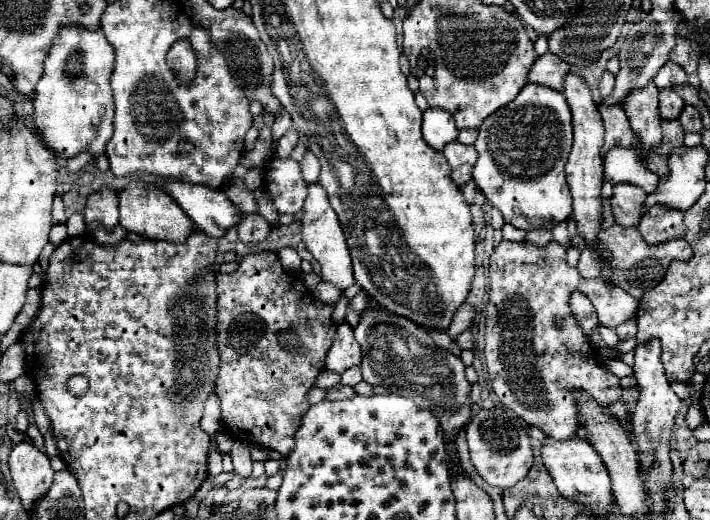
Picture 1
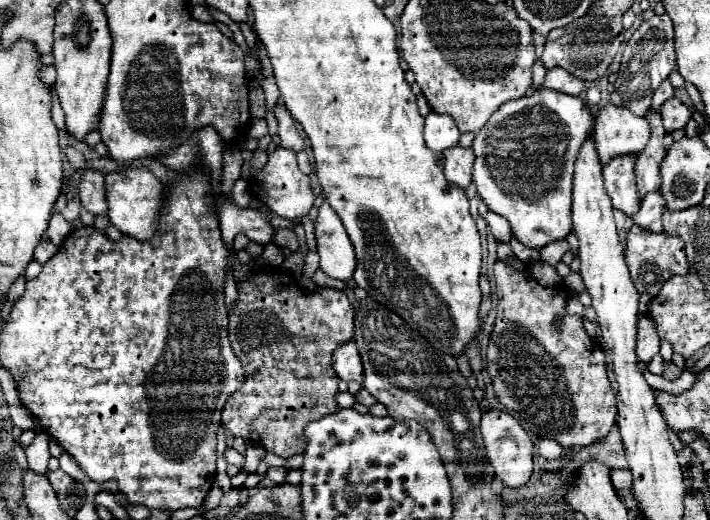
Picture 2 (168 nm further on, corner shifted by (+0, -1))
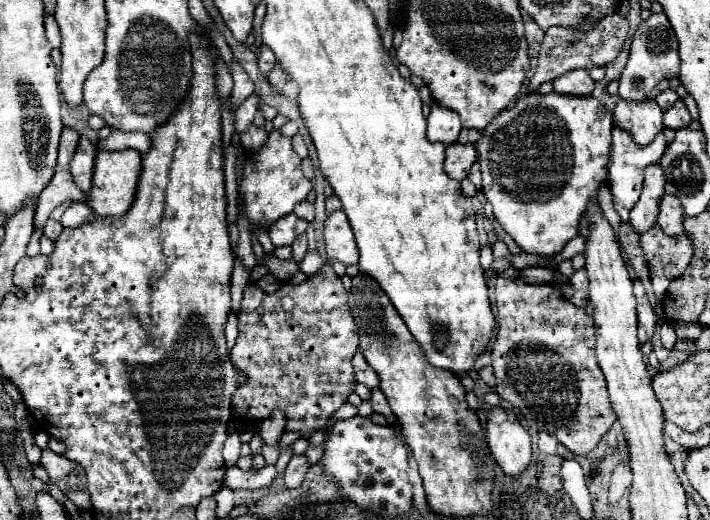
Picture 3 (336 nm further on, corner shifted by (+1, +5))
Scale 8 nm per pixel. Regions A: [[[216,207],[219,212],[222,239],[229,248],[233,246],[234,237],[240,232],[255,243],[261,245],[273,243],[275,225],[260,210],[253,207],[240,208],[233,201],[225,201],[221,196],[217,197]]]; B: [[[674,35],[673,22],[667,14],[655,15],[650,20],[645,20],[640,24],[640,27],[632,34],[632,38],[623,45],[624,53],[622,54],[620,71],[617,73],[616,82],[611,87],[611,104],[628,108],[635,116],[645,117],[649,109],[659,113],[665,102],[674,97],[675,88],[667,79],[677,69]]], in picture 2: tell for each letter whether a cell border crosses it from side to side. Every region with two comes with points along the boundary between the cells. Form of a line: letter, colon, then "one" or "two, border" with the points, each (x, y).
A: one
B: two, border (667, 79), (653, 92), (650, 100), (651, 108)

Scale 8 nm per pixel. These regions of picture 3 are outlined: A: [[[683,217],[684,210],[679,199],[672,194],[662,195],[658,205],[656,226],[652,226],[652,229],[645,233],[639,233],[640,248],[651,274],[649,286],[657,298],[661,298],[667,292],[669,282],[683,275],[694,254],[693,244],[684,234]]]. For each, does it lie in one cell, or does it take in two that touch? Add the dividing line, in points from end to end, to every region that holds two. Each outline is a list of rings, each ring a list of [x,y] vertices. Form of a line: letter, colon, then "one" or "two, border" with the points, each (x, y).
A: two, border (656, 225), (668, 235), (683, 233)

